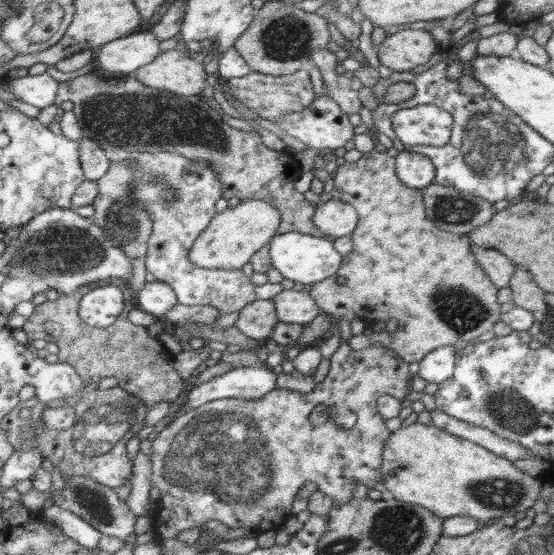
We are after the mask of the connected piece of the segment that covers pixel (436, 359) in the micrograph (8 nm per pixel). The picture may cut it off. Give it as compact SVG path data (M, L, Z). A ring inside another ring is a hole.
M440 346L428 352L419 362L418 376L427 383L440 385L454 374L456 349L453 346Z

